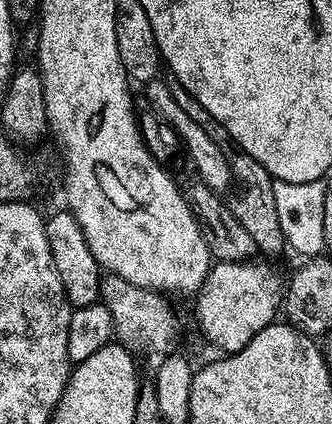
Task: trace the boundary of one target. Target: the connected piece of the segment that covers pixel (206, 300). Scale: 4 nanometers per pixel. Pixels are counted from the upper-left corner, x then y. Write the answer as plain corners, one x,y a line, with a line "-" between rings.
258,259
248,261
219,261
211,264
206,282
196,294
198,325
202,333
229,355
240,351
264,327
275,324
284,305
284,277
270,265
261,265

